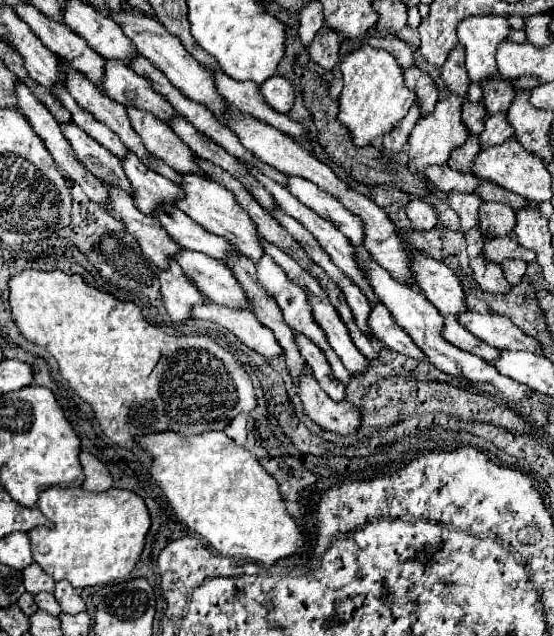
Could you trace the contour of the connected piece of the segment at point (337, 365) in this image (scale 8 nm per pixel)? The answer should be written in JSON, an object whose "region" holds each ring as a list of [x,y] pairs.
{"region":[[[265,255],[265,257],[257,263],[257,279],[259,279],[259,285],[263,285],[263,287],[275,297],[275,301],[279,303],[279,307],[283,309],[283,317],[285,317],[287,325],[291,325],[291,329],[295,329],[295,333],[301,333],[301,335],[305,335],[307,339],[311,339],[315,345],[319,345],[319,349],[323,349],[323,353],[327,355],[327,361],[329,361],[329,365],[331,365],[331,369],[333,369],[335,379],[341,381],[343,385],[349,385],[351,373],[347,373],[347,369],[343,367],[341,359],[337,357],[337,353],[335,353],[335,351],[331,349],[331,345],[327,343],[327,337],[325,337],[323,329],[317,325],[317,321],[315,321],[313,313],[311,313],[311,305],[309,305],[307,293],[305,293],[299,285],[295,285],[295,283],[287,277],[287,273],[285,273],[269,255]]]}

